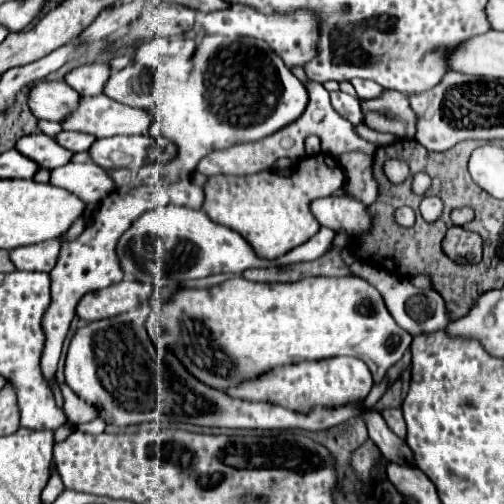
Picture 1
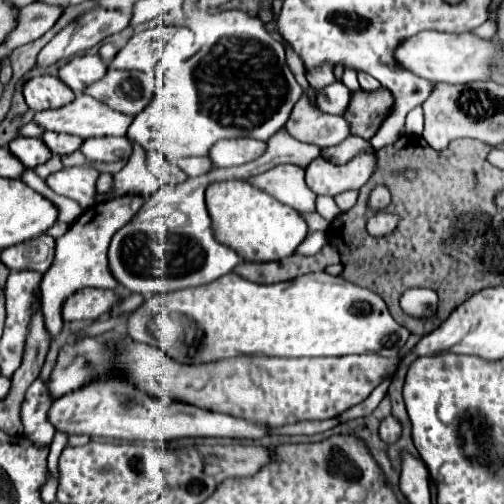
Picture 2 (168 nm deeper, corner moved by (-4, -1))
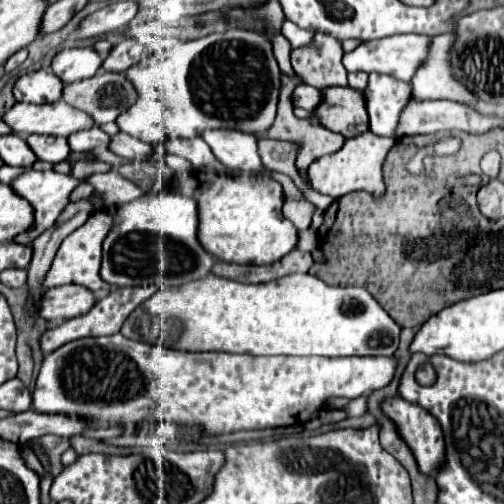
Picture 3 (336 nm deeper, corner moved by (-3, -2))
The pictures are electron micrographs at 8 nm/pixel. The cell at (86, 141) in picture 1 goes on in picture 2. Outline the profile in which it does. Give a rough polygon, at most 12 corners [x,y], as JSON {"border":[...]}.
{"border":[[43,133],[41,141],[55,153],[67,155],[79,149],[81,137]]}

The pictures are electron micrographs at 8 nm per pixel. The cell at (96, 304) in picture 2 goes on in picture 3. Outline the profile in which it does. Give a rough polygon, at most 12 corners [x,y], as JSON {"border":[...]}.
{"border":[[84,286],[44,290],[44,320],[70,320],[96,304]]}

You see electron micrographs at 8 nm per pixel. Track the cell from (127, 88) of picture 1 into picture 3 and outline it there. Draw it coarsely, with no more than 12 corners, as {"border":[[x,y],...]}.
{"border":[[124,74],[64,86],[62,100],[106,124],[138,100]]}

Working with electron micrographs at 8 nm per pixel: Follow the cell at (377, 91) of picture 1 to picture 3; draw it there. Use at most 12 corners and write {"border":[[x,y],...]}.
{"border":[[348,74],[348,86],[364,92],[368,74]]}

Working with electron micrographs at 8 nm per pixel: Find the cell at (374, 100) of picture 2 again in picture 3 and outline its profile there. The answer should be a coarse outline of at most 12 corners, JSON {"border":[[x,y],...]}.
{"border":[[326,88],[314,110],[346,138],[368,130],[362,92]]}

